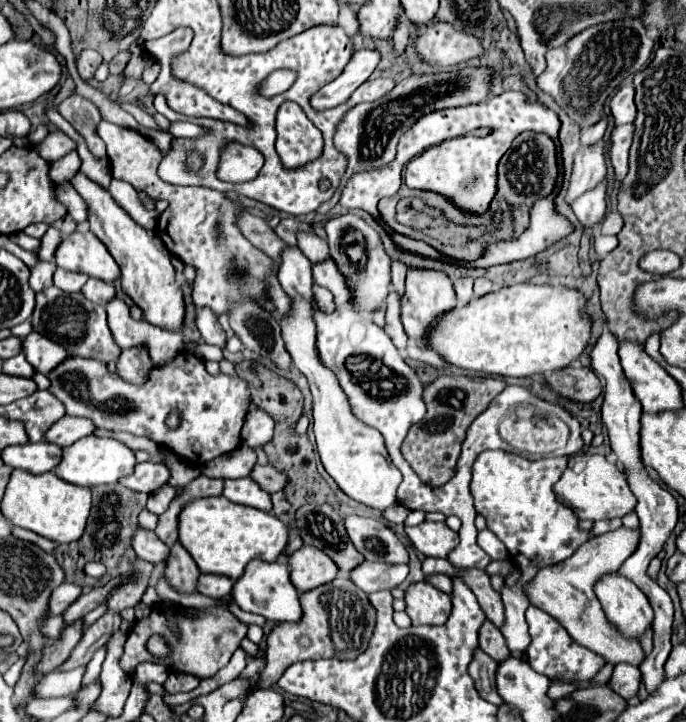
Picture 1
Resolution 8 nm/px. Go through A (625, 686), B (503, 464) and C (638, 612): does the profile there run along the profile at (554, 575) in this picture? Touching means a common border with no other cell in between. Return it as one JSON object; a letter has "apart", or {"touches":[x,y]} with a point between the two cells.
{"A":{"touches":[627,663]},"B":{"touches":[552,565]},"C":{"touches":[605,612]}}

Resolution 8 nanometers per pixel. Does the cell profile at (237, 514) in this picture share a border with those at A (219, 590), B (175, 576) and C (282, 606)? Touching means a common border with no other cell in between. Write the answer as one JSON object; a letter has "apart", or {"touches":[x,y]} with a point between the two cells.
{"A":{"touches":[218,574]},"B":{"touches":[190,555]},"C":{"touches":[258,560]}}

